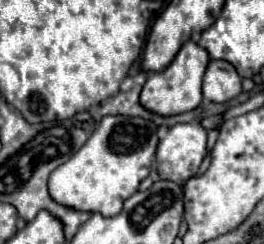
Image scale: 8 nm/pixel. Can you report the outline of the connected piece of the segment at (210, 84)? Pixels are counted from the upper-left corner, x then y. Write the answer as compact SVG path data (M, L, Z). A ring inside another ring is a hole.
M211 61L203 79L203 97L225 103L241 93L241 77L227 61Z

